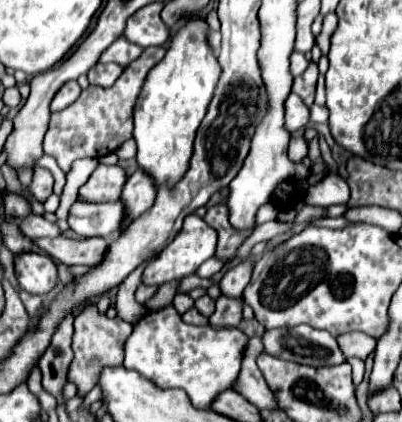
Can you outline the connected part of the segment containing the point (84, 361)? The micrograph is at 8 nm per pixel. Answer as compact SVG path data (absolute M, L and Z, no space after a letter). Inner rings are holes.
M88 304L74 320L74 338L72 338L72 348L74 348L74 362L70 362L68 368L68 382L74 382L78 388L78 396L86 396L96 384L94 380L98 378L98 368L102 364L122 364L122 344L132 332L132 324L124 322L122 318L106 318L106 314L100 314L96 306Z

